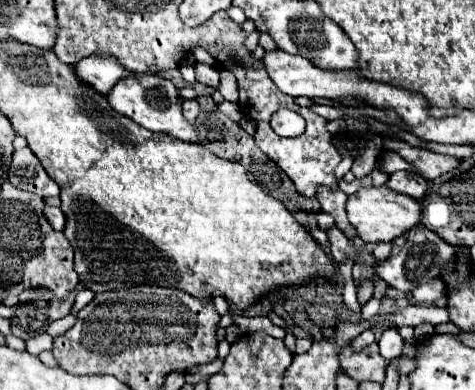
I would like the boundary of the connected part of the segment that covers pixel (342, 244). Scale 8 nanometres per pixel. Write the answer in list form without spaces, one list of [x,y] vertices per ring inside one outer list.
[[[331,227],[325,233],[327,233],[327,239],[329,239],[329,253],[331,253],[333,261],[339,263],[347,255],[353,257],[353,259],[359,259],[359,251],[349,243],[349,239],[337,227]]]

